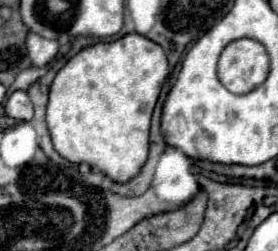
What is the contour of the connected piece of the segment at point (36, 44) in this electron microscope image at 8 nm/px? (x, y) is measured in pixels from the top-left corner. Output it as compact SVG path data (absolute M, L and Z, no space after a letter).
M27 34L27 52L33 66L45 66L57 54L59 44L47 38L37 38L37 34Z

